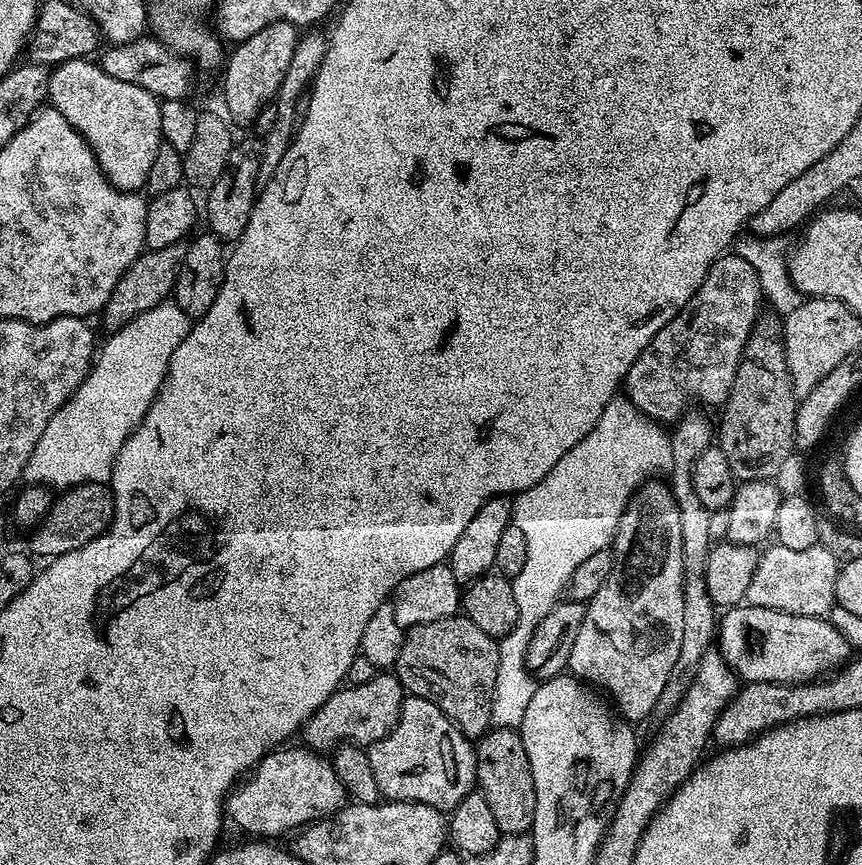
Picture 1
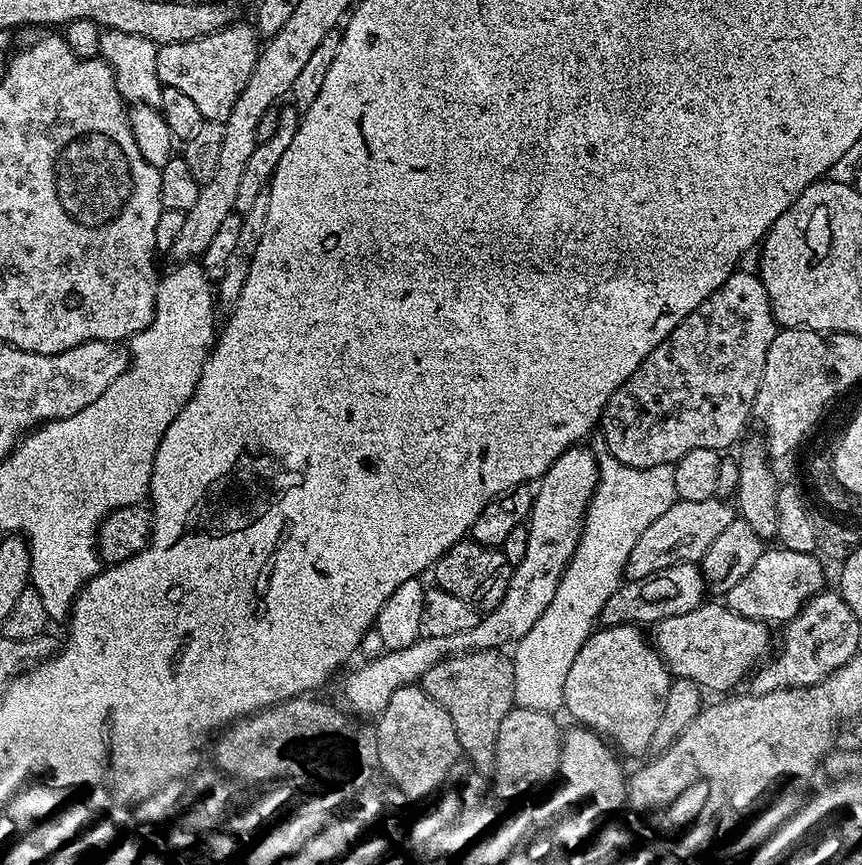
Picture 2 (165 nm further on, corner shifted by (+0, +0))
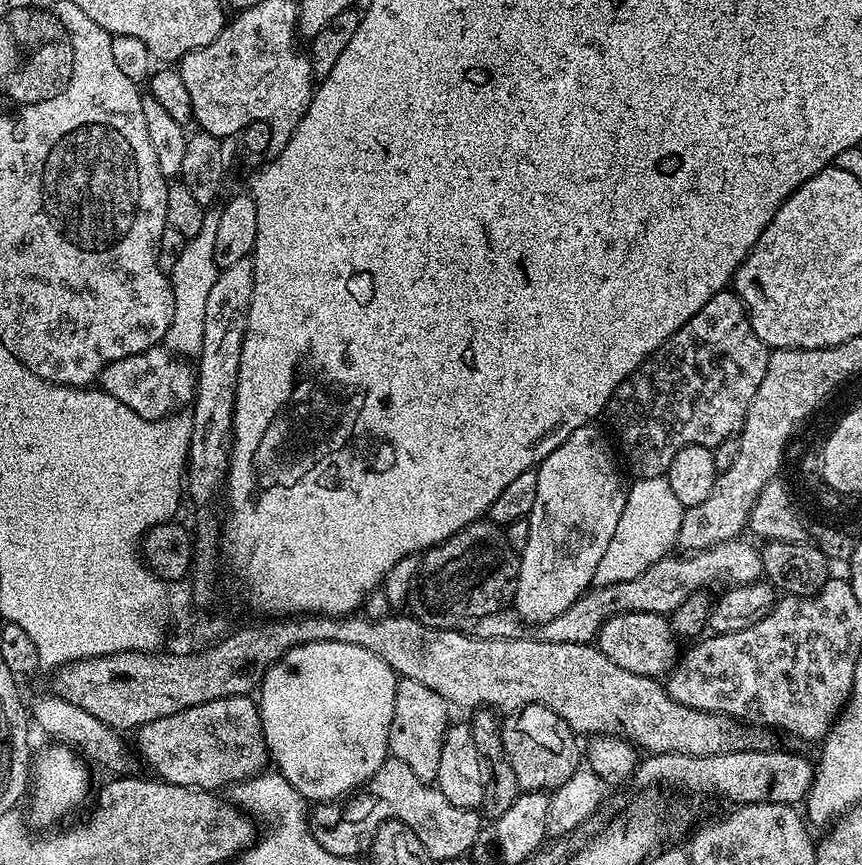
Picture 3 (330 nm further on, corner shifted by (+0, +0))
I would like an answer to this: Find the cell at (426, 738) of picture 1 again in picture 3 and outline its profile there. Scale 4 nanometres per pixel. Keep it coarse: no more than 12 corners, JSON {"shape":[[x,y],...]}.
{"shape":[[397,679],[389,753],[435,781],[450,705]]}

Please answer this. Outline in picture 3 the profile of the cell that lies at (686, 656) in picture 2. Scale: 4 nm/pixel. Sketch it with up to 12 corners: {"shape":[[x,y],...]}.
{"shape":[[658,612],[611,616],[595,643],[636,675],[663,677],[678,637]]}

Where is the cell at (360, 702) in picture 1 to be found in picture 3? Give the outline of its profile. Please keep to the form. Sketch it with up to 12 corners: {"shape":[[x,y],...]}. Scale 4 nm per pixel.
{"shape":[[251,695],[135,729],[159,779],[227,789],[270,760]]}

